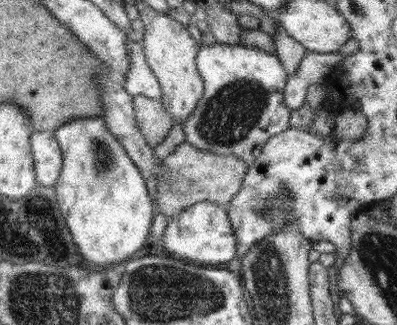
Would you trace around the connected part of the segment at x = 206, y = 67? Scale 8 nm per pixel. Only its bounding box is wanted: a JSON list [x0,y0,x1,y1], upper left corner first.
[184,45,292,167]

